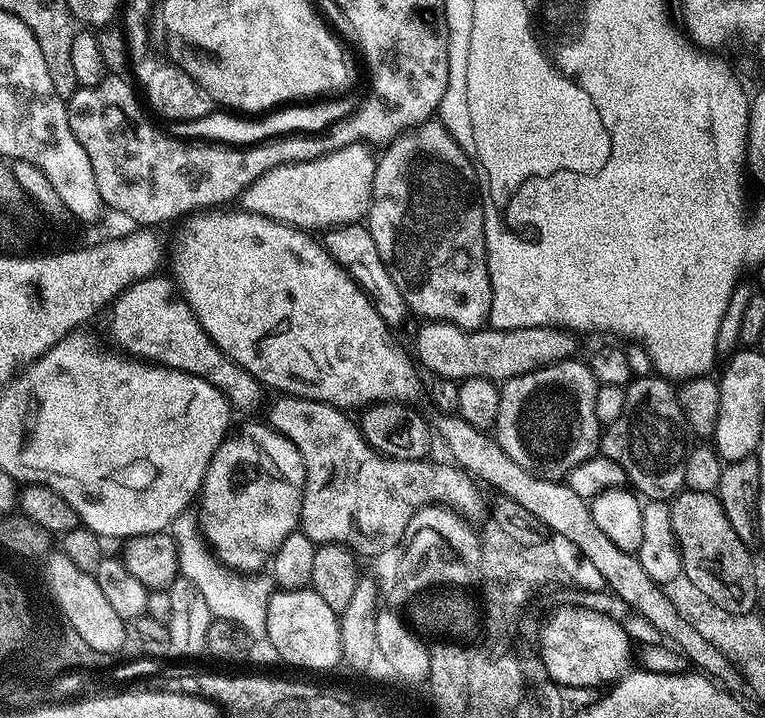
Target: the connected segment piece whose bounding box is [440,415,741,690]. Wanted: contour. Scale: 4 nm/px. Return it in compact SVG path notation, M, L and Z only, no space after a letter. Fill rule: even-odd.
M445 415L440 421L440 436L456 459L453 460L455 467L473 478L480 478L490 487L497 488L495 491L499 495L514 498L518 506L532 509L534 518L538 518L538 522L549 533L570 538L581 554L602 574L608 592L612 591L622 603L629 604L638 615L645 616L662 635L669 636L668 640L684 652L701 673L712 678L726 678L729 684L732 684L732 688L739 690L741 682L737 679L736 673L721 660L714 646L706 642L701 629L688 622L684 616L680 616L675 602L663 587L655 584L646 574L646 570L642 570L639 555L618 550L618 546L614 546L614 542L610 542L606 534L602 534L598 522L594 522L589 501L578 498L578 494L570 490L567 482L547 480L544 476L536 476L530 470L518 466L518 462L514 462L514 458L510 458L510 454L506 454L506 450L502 450L500 443L485 429L474 427L460 415Z

